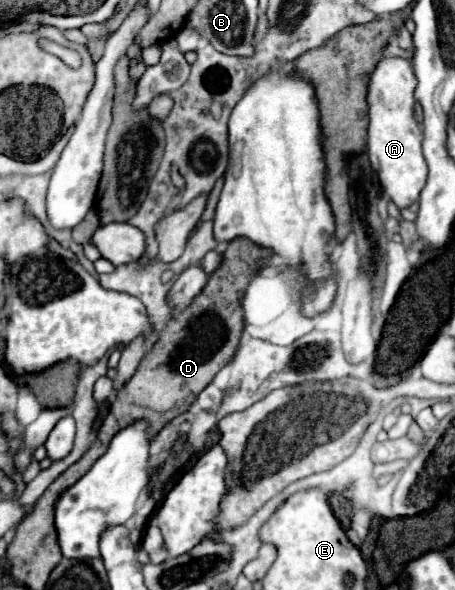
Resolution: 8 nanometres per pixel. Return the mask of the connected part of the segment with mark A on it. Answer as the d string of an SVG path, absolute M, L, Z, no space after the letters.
M382 58L368 86L368 158L384 194L388 194L398 208L408 208L418 200L428 176L428 166L422 156L422 126L414 118L414 90L416 76L404 58Z

